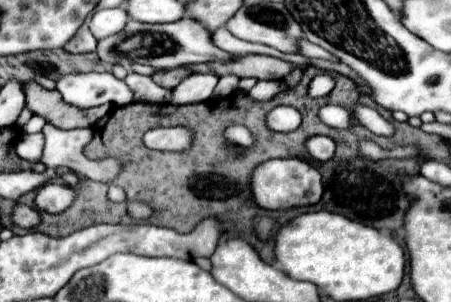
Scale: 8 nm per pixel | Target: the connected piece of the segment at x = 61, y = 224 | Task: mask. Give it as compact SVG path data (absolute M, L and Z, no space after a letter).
M80 178L80 192L74 200L74 204L60 212L60 214L48 214L48 212L42 212L42 224L32 228L32 232L40 232L40 234L46 234L46 236L54 236L54 238L64 238L76 230L82 230L86 226L92 226L92 224L100 224L100 222L112 222L112 224L122 224L122 222L136 222L132 220L128 214L126 214L126 204L120 202L110 202L108 200L108 184L100 184L100 182L92 182L90 178Z

